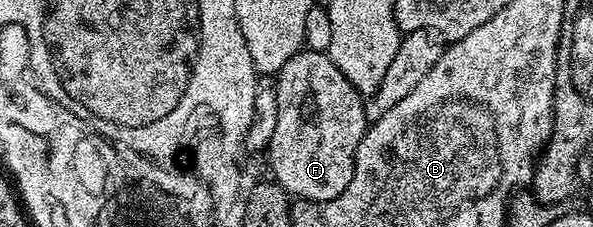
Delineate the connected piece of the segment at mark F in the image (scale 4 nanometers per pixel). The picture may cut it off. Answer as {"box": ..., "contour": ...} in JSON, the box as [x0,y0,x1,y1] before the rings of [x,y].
{"box":[269,48,368,204],"contour":[[[305,48],[277,75],[277,114],[269,138],[272,177],[290,197],[326,204],[349,186],[355,154],[368,128],[366,103],[325,52]]]}

